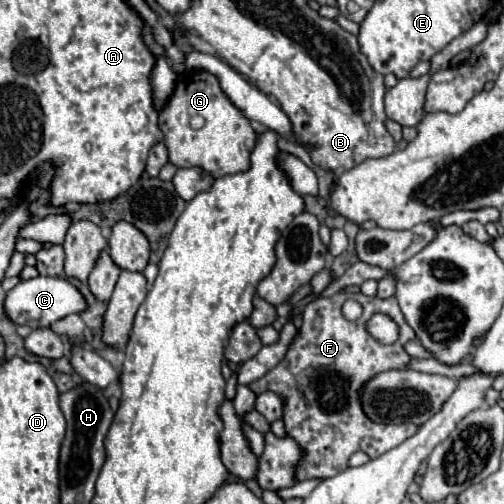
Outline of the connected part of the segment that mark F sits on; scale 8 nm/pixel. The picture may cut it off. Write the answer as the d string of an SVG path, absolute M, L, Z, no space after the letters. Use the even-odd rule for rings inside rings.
M337 292L331 298L317 298L303 308L303 326L285 354L297 356L299 360L293 366L279 366L271 370L271 388L281 398L285 398L285 386L291 386L291 378L297 380L295 384L303 392L303 396L299 396L301 400L285 400L287 404L283 410L287 436L293 436L305 450L297 470L297 480L329 478L347 468L353 452L361 450L369 458L377 458L417 432L415 424L373 424L359 406L359 390L365 380L383 370L407 368L409 354L403 350L403 344L409 340L415 340L415 336L413 330L405 324L395 296L389 300L377 300L361 292ZM349 298L363 306L363 314L355 322L345 320L341 314L341 306ZM377 312L387 314L399 326L399 338L389 346L377 342L373 336L367 336L367 320Z

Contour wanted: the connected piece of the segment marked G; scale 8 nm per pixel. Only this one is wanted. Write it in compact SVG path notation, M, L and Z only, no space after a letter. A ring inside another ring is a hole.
M187 72L179 76L177 88L159 114L159 128L169 150L169 162L177 168L201 168L211 178L249 170L249 154L257 134L251 122L223 94L217 78L209 72Z

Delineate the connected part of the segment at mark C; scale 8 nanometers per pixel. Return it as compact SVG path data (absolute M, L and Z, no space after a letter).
M35 276L31 280L21 280L15 288L11 288L5 294L3 312L5 316L19 326L29 328L45 328L53 322L65 318L67 314L79 314L85 310L85 300L81 292L65 278L47 278L47 276Z

